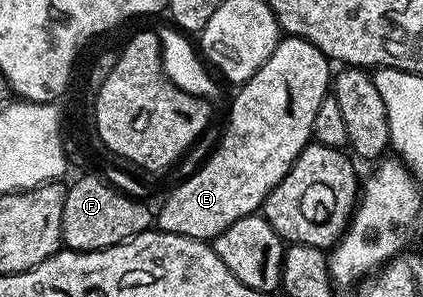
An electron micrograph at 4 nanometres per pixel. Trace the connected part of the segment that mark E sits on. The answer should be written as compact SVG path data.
M282 36L277 42L275 51L267 59L267 63L263 63L263 67L259 67L259 71L255 71L255 75L244 85L236 90L237 98L233 101L233 106L229 109L229 126L225 129L225 134L221 137L221 142L217 145L213 157L209 157L205 161L205 166L198 173L193 173L165 202L161 205L161 210L156 210L155 225L160 232L174 233L175 235L187 235L191 239L199 239L200 241L212 242L213 238L218 237L223 231L227 231L227 227L231 227L231 223L235 223L244 217L254 216L264 206L267 195L276 185L283 179L283 175L287 175L287 171L291 171L291 167L295 163L295 159L310 144L313 135L313 124L315 123L315 111L319 111L319 103L323 103L323 99L331 89L331 62L329 58L324 57L319 51L319 47L315 47L307 39L302 37Z

